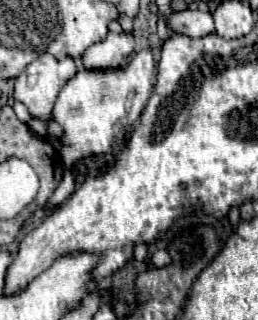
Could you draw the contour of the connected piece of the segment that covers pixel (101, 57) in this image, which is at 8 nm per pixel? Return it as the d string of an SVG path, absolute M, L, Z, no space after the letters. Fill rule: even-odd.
M110 32L106 40L92 44L82 54L82 64L86 70L116 70L128 64L132 52L134 52L132 34Z

